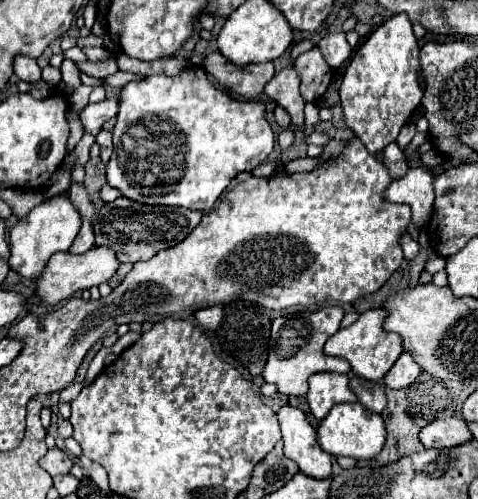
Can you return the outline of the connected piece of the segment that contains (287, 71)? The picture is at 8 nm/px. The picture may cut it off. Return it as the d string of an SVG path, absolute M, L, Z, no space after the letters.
M284 67L278 71L272 81L266 85L264 93L272 97L280 107L286 109L286 113L292 119L290 129L302 127L304 121L304 99L300 95L300 77L294 67Z

